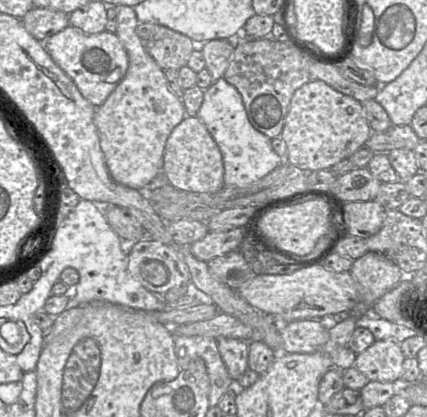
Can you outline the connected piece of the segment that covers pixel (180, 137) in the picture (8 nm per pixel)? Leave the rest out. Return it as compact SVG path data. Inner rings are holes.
M186 116L169 135L163 161L163 174L182 191L217 193L224 187L221 151L204 123L196 116Z

